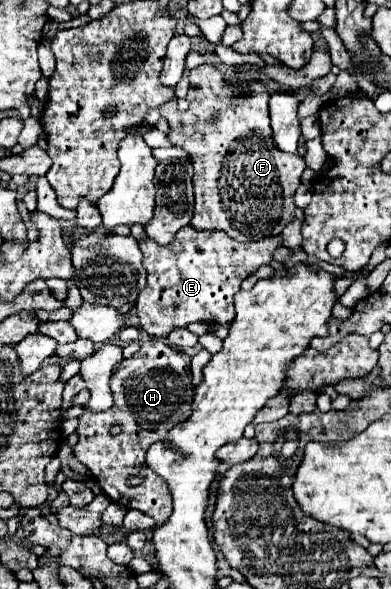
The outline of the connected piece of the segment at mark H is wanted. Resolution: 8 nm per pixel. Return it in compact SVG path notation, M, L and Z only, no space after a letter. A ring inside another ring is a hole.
M160 339L142 341L140 351L118 365L110 385L114 405L106 413L84 413L78 419L80 441L74 447L74 455L92 471L94 481L114 503L138 509L156 523L164 523L172 515L172 497L166 481L148 469L146 451L158 441L168 445L168 431L192 415L194 385L190 357ZM116 423L120 425L120 433L112 435L110 427ZM130 477L144 477L144 483L130 487L126 483Z

